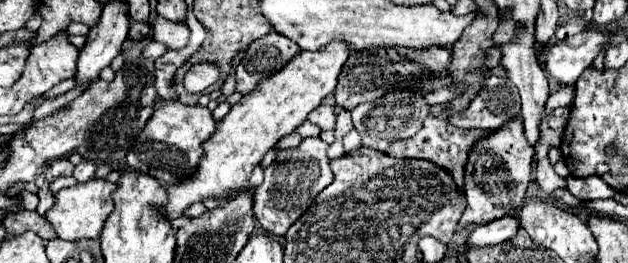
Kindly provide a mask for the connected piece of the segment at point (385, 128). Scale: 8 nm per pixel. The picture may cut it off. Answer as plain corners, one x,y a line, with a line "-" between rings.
396,90
384,94
382,98
356,106
352,110
352,124
362,136
362,146
376,148
378,152
388,154
388,146
392,142
412,138
424,124
424,118
428,118
430,114
430,104
424,102
424,96
426,96
424,92
416,92
416,90

